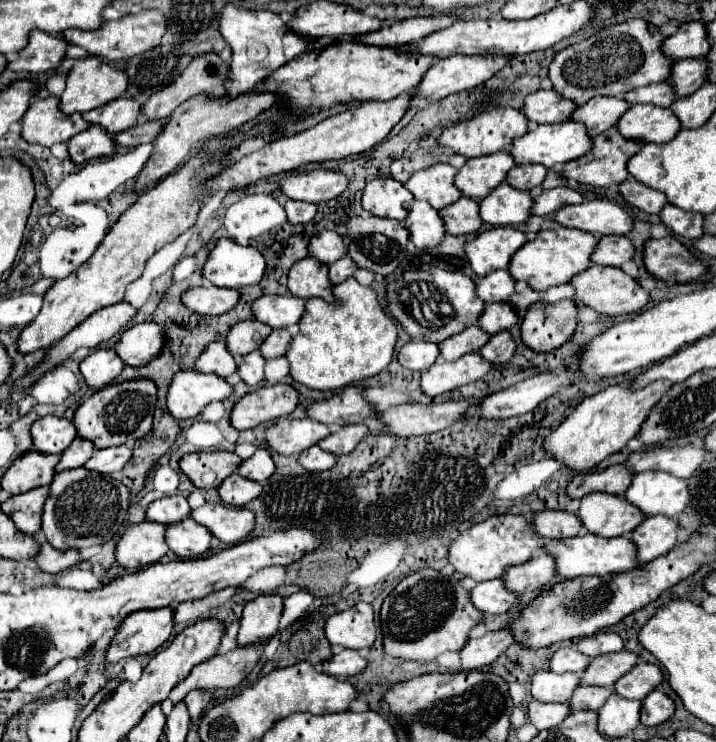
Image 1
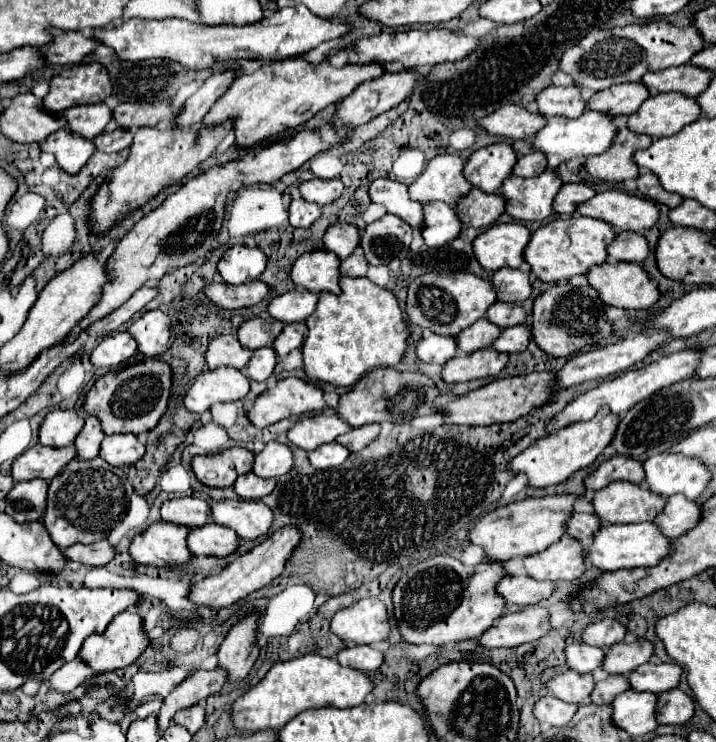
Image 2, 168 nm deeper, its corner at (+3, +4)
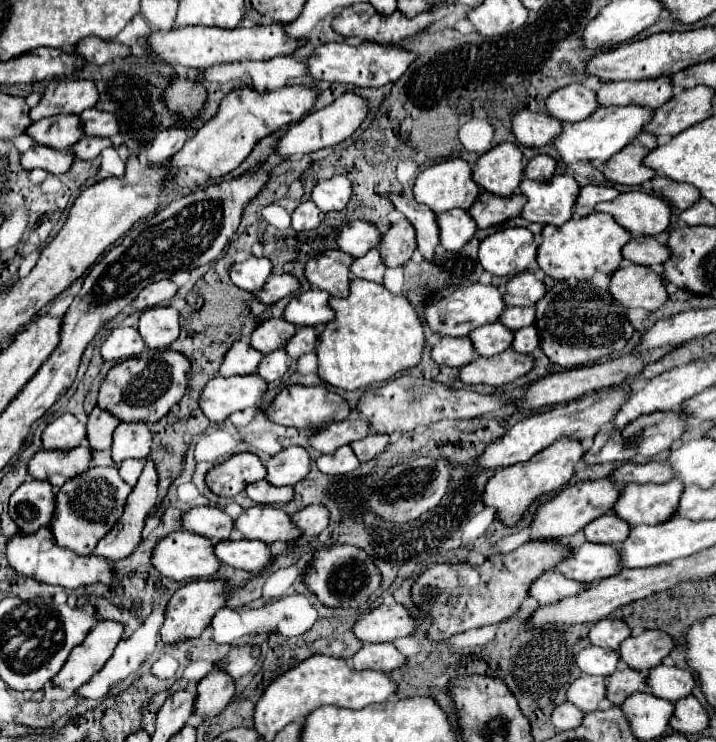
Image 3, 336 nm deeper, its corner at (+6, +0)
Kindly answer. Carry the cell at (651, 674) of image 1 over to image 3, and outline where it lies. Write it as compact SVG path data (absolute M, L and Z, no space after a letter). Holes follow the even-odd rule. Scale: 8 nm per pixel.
M660 664L660 666L650 670L648 686L650 686L652 694L666 698L670 702L676 702L682 696L692 694L696 680L694 680L694 674L690 670L680 670L676 666L670 668L670 666Z

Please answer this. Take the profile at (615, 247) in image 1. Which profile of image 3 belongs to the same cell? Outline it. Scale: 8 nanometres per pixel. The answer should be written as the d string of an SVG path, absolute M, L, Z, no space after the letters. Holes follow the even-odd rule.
M634 236L622 250L624 258L642 264L642 266L654 266L654 264L664 264L670 258L670 248L662 242L658 242L652 236Z

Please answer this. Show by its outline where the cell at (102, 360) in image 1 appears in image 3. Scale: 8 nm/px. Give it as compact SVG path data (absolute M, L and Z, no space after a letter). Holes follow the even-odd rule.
M116 328L108 336L108 340L102 344L100 352L104 360L126 360L132 356L138 356L146 348L140 332L136 328Z

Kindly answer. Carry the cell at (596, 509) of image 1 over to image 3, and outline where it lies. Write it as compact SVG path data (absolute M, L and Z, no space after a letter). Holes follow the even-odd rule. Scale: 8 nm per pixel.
M678 480L666 484L628 484L616 502L616 516L628 524L660 524L668 520L680 502L684 484Z

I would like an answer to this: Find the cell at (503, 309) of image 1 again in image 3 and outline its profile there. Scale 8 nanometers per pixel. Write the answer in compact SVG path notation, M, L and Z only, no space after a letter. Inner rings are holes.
M534 306L530 308L506 308L500 316L500 322L512 330L520 330L524 326L534 324Z

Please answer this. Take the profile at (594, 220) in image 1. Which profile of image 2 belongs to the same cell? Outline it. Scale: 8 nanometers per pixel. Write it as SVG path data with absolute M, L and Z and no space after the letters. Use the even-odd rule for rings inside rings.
M607 190L579 204L575 214L603 220L613 228L635 228L631 232L643 234L657 222L659 210L651 200L631 196L623 190Z

